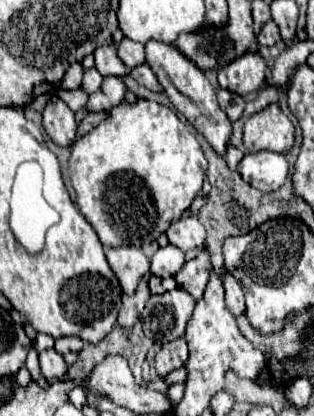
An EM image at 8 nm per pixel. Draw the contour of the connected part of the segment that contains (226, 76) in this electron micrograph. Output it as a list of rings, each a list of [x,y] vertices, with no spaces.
[[[244,54],[218,72],[218,84],[224,90],[246,96],[256,92],[266,82],[266,62],[258,54]]]

